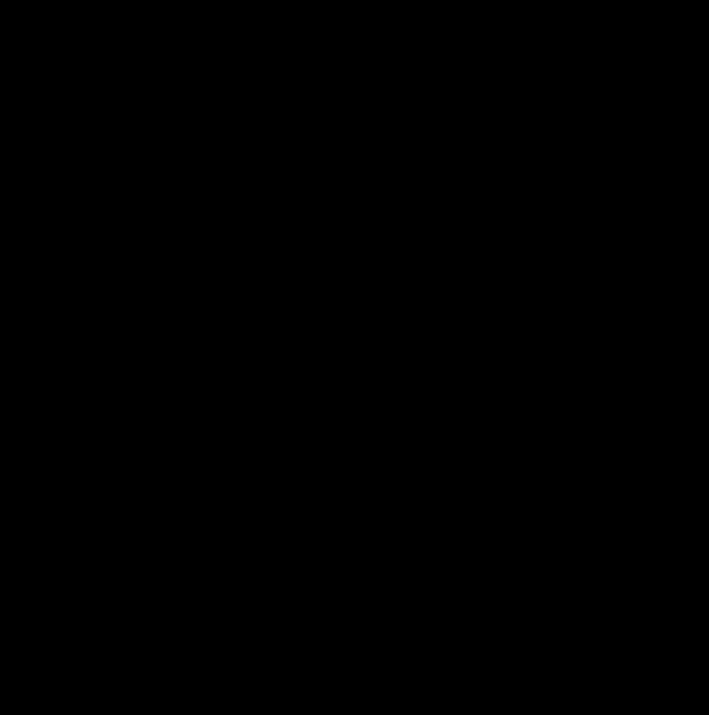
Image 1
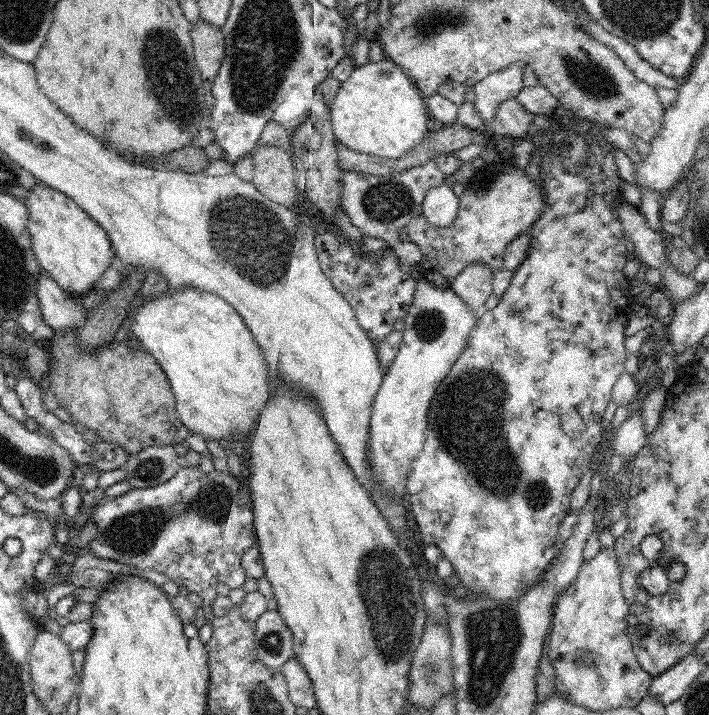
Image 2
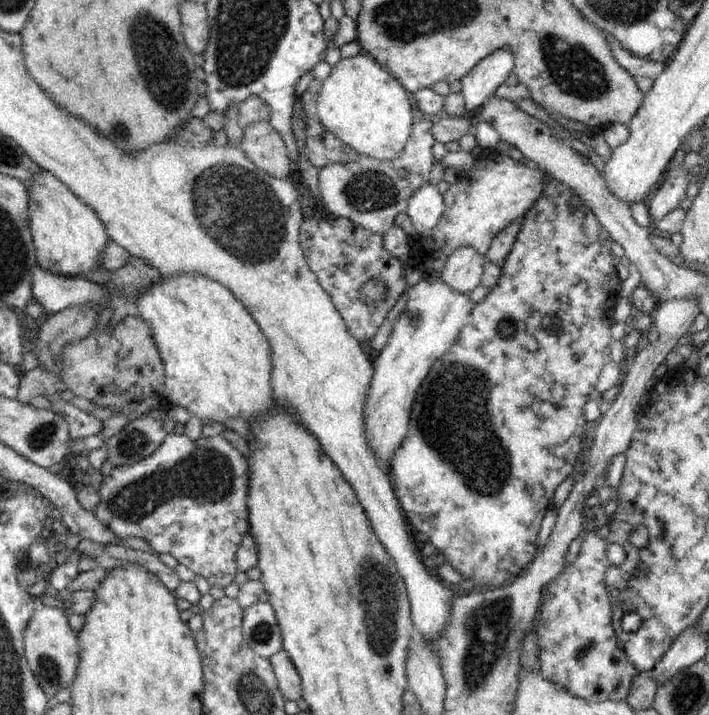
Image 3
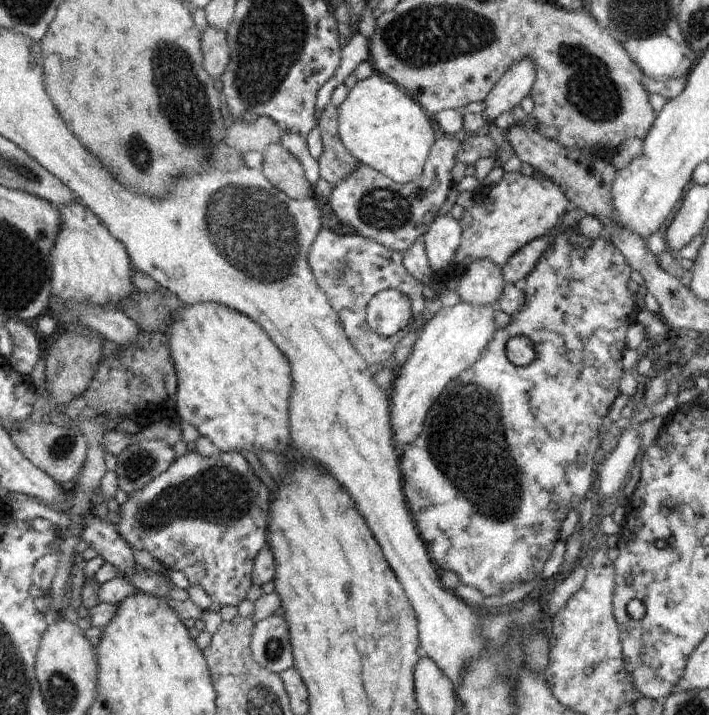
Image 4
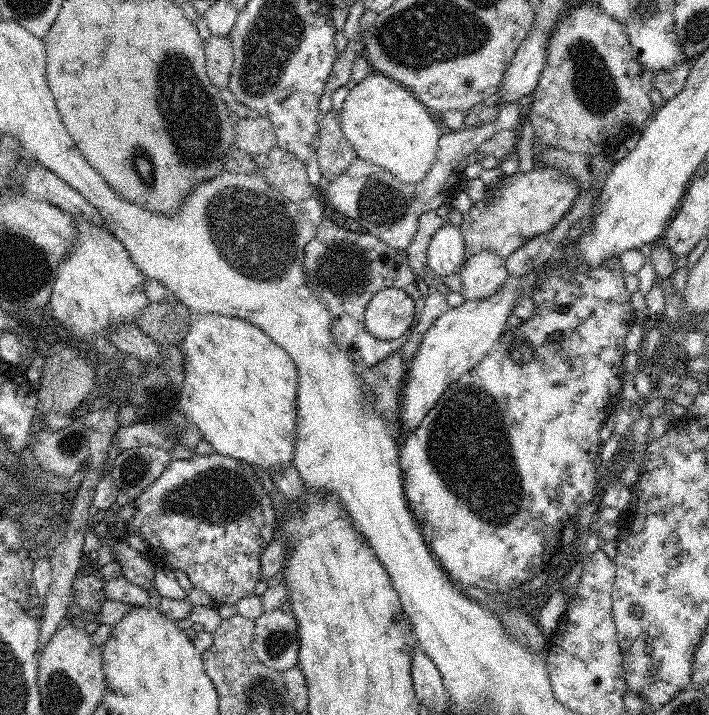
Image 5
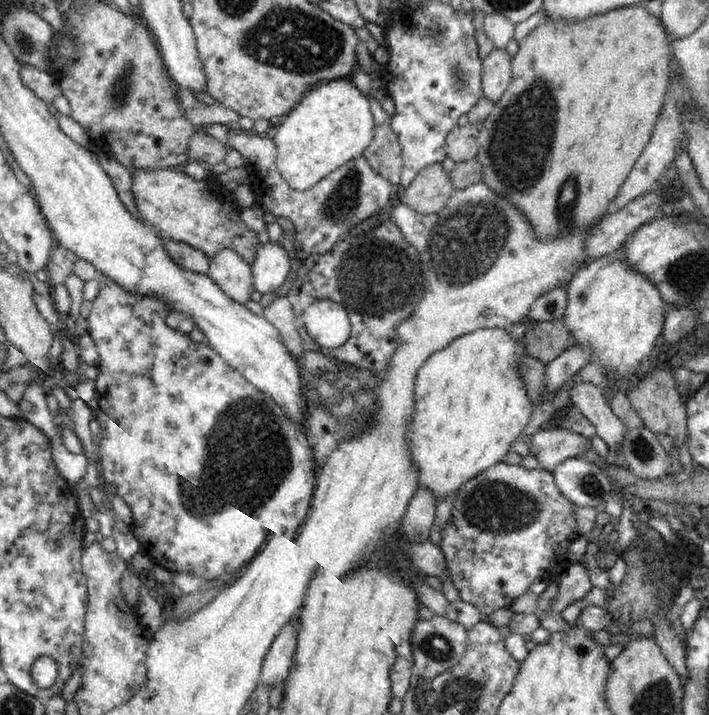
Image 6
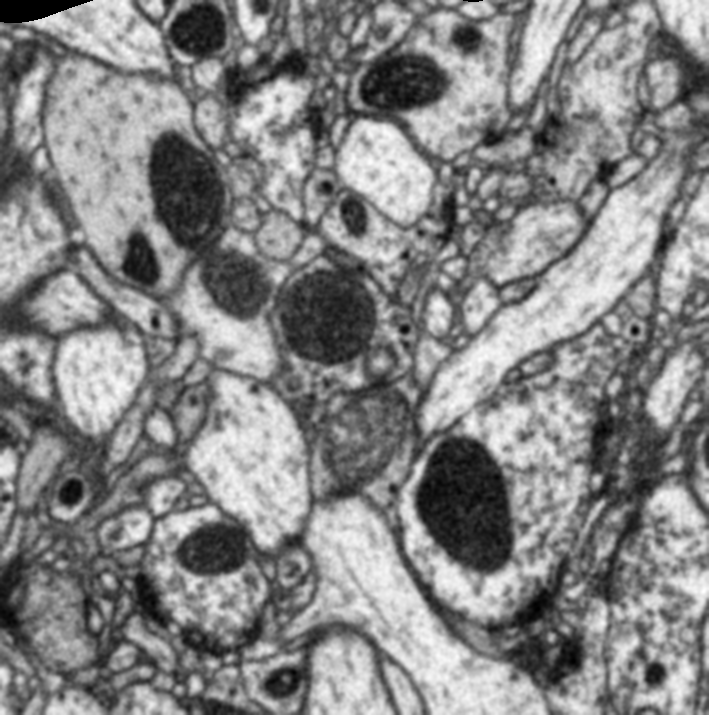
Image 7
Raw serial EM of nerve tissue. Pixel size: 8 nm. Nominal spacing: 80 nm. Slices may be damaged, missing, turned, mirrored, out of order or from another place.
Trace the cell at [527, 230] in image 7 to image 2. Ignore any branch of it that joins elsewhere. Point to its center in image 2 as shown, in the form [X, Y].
[494, 213]

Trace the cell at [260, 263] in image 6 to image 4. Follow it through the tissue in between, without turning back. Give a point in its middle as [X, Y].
[443, 237]

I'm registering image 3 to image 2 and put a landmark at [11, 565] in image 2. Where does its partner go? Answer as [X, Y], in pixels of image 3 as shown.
[2, 538]

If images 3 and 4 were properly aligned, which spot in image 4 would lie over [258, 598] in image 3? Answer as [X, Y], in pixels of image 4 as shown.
[268, 616]

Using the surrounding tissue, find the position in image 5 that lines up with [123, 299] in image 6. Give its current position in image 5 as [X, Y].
[594, 290]

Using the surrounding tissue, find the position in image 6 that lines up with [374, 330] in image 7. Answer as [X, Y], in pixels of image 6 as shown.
[332, 291]

